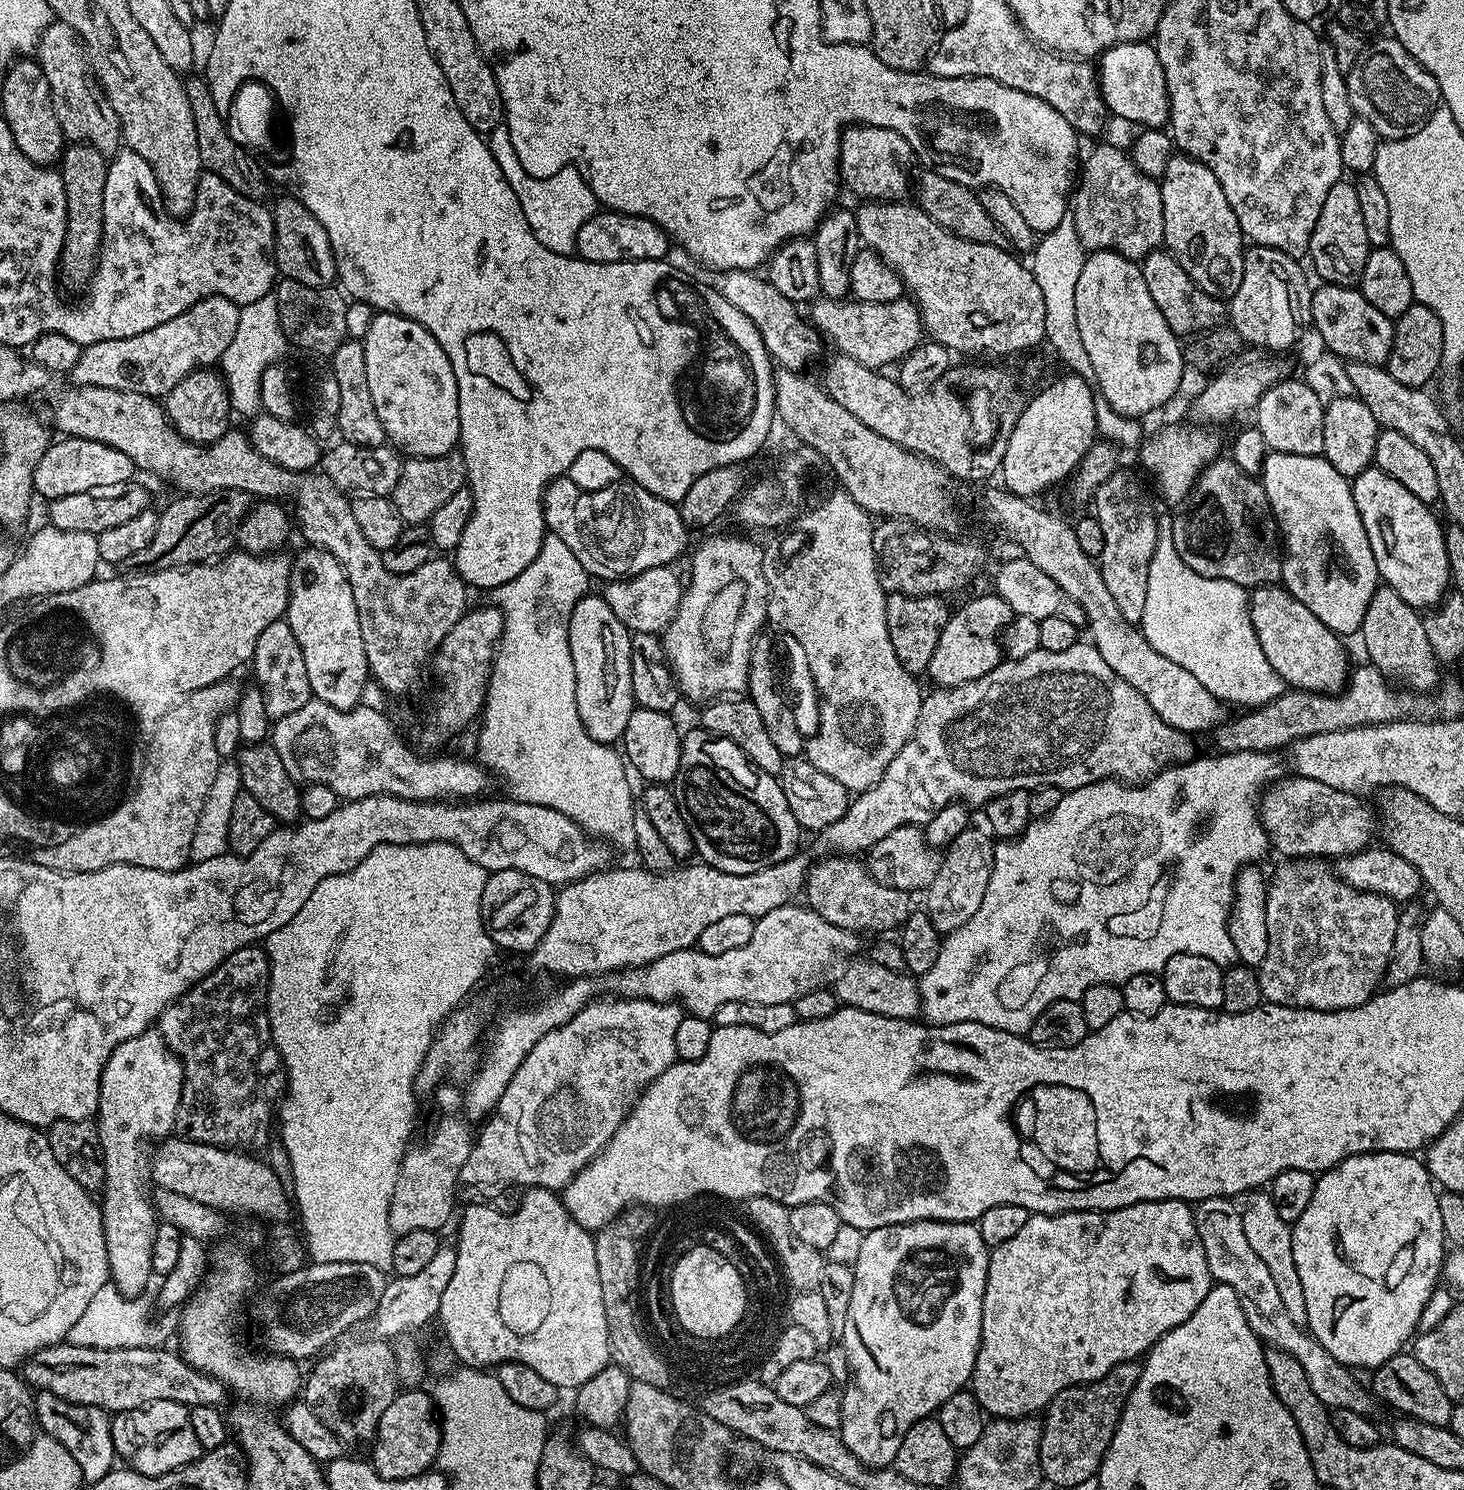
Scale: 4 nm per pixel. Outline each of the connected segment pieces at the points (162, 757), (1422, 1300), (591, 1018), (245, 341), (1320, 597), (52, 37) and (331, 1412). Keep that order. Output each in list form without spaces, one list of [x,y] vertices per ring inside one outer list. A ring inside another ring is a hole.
[[[232,678],[220,680],[190,693],[183,702],[175,704],[155,725],[153,764],[139,793],[117,803],[108,815],[77,827],[67,842],[35,849],[36,863],[57,868],[59,872],[93,872],[115,864],[177,872],[191,860],[199,862],[225,855],[229,851],[230,814],[234,811],[234,798],[238,798],[242,785],[239,763],[222,762],[214,742],[214,730],[221,715],[235,709],[232,707],[240,700],[240,688],[234,681]]]
[[[1364,1152],[1360,1156],[1348,1156],[1327,1172],[1321,1172],[1316,1176],[1314,1198],[1310,1198],[1310,1206],[1306,1206],[1302,1218],[1298,1218],[1292,1225],[1294,1262],[1298,1266],[1298,1278],[1302,1282],[1302,1290],[1306,1297],[1307,1331],[1312,1333],[1312,1337],[1323,1348],[1330,1350],[1330,1354],[1334,1354],[1338,1362],[1348,1365],[1353,1370],[1359,1368],[1375,1370],[1378,1366],[1382,1366],[1382,1362],[1405,1351],[1407,1344],[1404,1343],[1408,1339],[1409,1343],[1417,1335],[1419,1318],[1431,1292],[1438,1286],[1446,1255],[1446,1239],[1440,1209],[1442,1200],[1440,1196],[1436,1197],[1436,1192],[1438,1193],[1438,1188],[1428,1172],[1428,1165],[1419,1155],[1406,1152]]]
[[[597,998],[582,1010],[578,1010],[578,1014],[574,1014],[574,1018],[570,1018],[562,1027],[550,1030],[550,1034],[543,1036],[534,1046],[534,1050],[530,1050],[530,1054],[526,1054],[522,1066],[518,1066],[514,1078],[510,1078],[510,1086],[506,1086],[498,1106],[483,1121],[483,1124],[485,1123],[484,1129],[478,1132],[478,1135],[475,1137],[472,1149],[470,1150],[470,1158],[466,1158],[466,1166],[462,1166],[458,1188],[462,1193],[463,1199],[465,1196],[465,1201],[468,1202],[495,1201],[494,1198],[499,1194],[500,1188],[506,1187],[507,1184],[524,1184],[523,1186],[534,1188],[563,1190],[608,1145],[610,1138],[614,1138],[618,1126],[623,1122],[625,1116],[628,1115],[628,1110],[632,1107],[634,1098],[639,1097],[640,1093],[647,1088],[649,1082],[654,1078],[658,1078],[658,1074],[666,1071],[671,1064],[677,1063],[675,1035],[678,1024],[682,1022],[685,1015],[685,1009],[676,1002],[659,1004],[653,1000]]]
[[[275,295],[263,296],[257,302],[245,304],[240,308],[235,336],[220,361],[220,370],[228,390],[229,407],[235,413],[237,411],[248,420],[261,413],[262,374],[269,366],[279,363],[289,348],[289,342],[278,319]]]
[[[1269,451],[1264,459],[1262,483],[1266,498],[1276,518],[1276,526],[1282,537],[1282,584],[1289,594],[1298,598],[1314,618],[1326,622],[1330,631],[1341,638],[1359,633],[1362,618],[1366,618],[1366,606],[1381,587],[1378,562],[1374,562],[1374,550],[1370,550],[1370,538],[1366,538],[1366,526],[1354,506],[1354,494],[1349,477],[1338,474],[1323,455],[1303,457]]]
[[[53,19],[46,26],[34,56],[42,66],[42,74],[46,74],[46,82],[50,82],[54,114],[58,114],[58,126],[62,126],[65,141],[89,144],[105,154],[119,152],[122,147],[120,119],[96,81],[84,42],[76,31],[66,26],[66,22]]]
[[[371,1338],[372,1340],[356,1340],[353,1344],[346,1344],[334,1352],[329,1351],[323,1355],[312,1368],[312,1373],[307,1373],[302,1384],[302,1400],[334,1430],[334,1434],[345,1445],[364,1444],[376,1439],[378,1422],[382,1418],[386,1406],[394,1402],[398,1395],[398,1373],[396,1371],[396,1354],[393,1345],[384,1338]]]

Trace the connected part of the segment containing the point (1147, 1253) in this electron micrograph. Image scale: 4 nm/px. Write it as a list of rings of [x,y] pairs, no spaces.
[[[1143,1200],[1125,1208],[1109,1212],[1058,1212],[1055,1216],[1029,1215],[1026,1226],[988,1253],[986,1294],[982,1294],[982,1338],[978,1358],[970,1381],[970,1390],[978,1398],[989,1417],[998,1420],[1023,1420],[1043,1413],[1053,1398],[1074,1384],[1089,1384],[1102,1378],[1114,1366],[1136,1362],[1153,1348],[1174,1326],[1186,1322],[1202,1298],[1212,1288],[1214,1281],[1210,1266],[1206,1266],[1206,1250],[1202,1250],[1202,1238],[1198,1238],[1193,1209],[1182,1200]]]

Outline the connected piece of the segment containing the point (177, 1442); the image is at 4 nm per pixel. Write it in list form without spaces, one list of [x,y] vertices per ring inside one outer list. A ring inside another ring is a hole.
[[[155,1400],[141,1408],[117,1412],[111,1417],[112,1441],[117,1457],[127,1467],[138,1470],[142,1474],[166,1474],[194,1462],[201,1454],[198,1437],[194,1435],[194,1426],[190,1426],[189,1409],[178,1402],[169,1400]]]

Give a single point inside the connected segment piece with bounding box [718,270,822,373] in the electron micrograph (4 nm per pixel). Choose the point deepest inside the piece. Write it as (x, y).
(792, 342)

